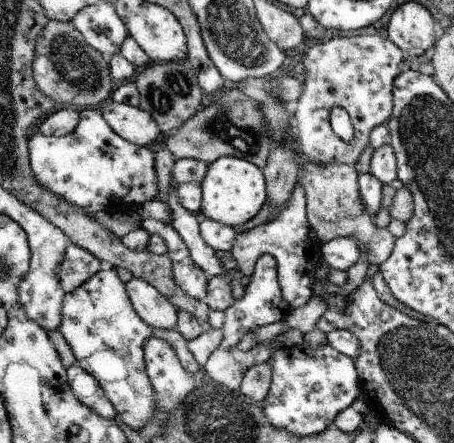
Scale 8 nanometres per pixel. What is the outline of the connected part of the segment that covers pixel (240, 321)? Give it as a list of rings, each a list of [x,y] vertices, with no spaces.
[[[268,253],[259,256],[254,273],[250,276],[250,284],[245,288],[244,295],[224,311],[222,326],[222,341],[219,348],[228,350],[235,347],[246,332],[254,331],[257,327],[270,325],[285,320],[291,314],[292,308],[283,300],[277,280],[277,263]]]

